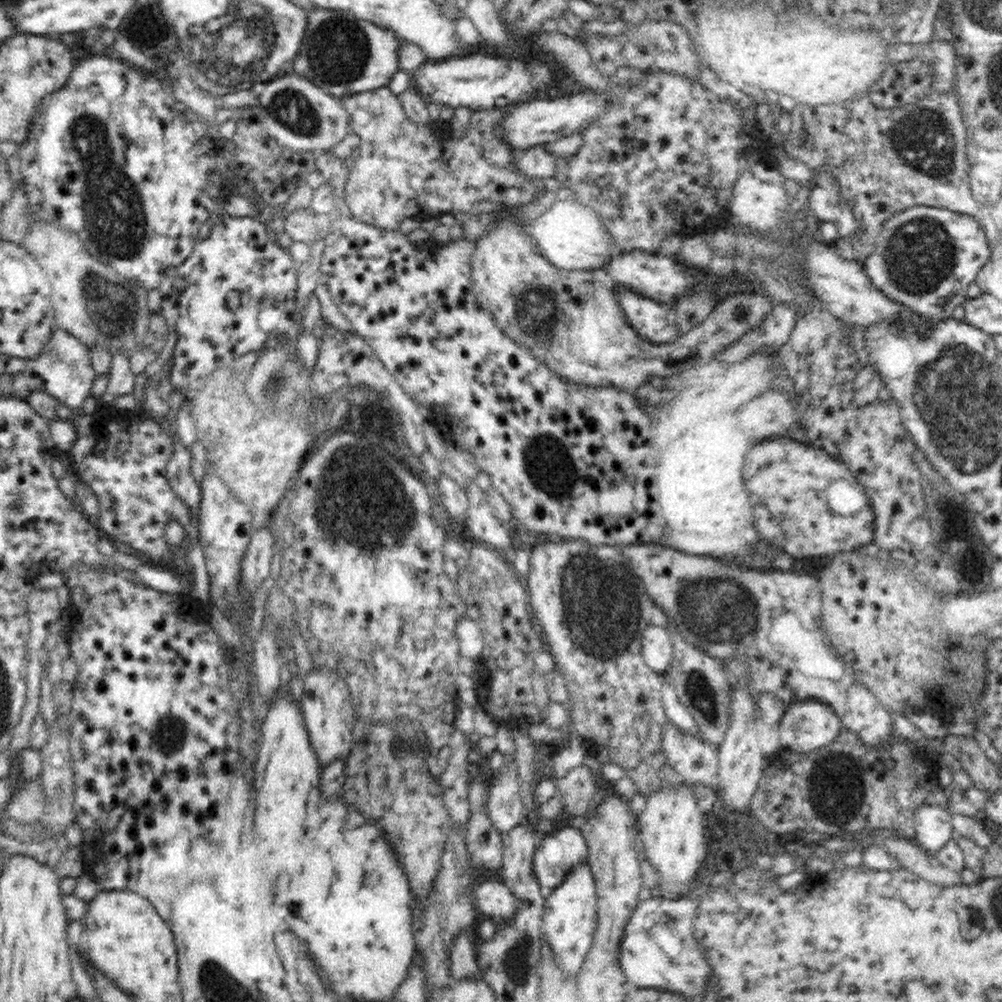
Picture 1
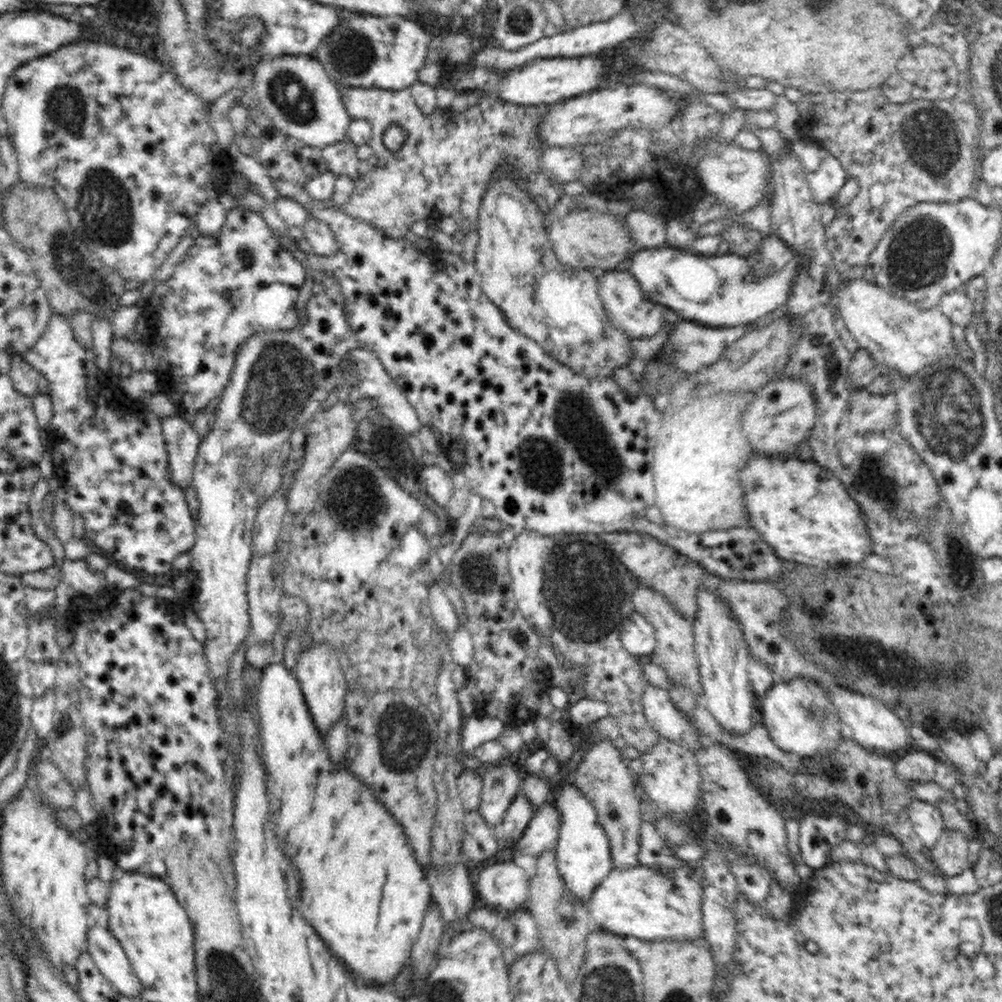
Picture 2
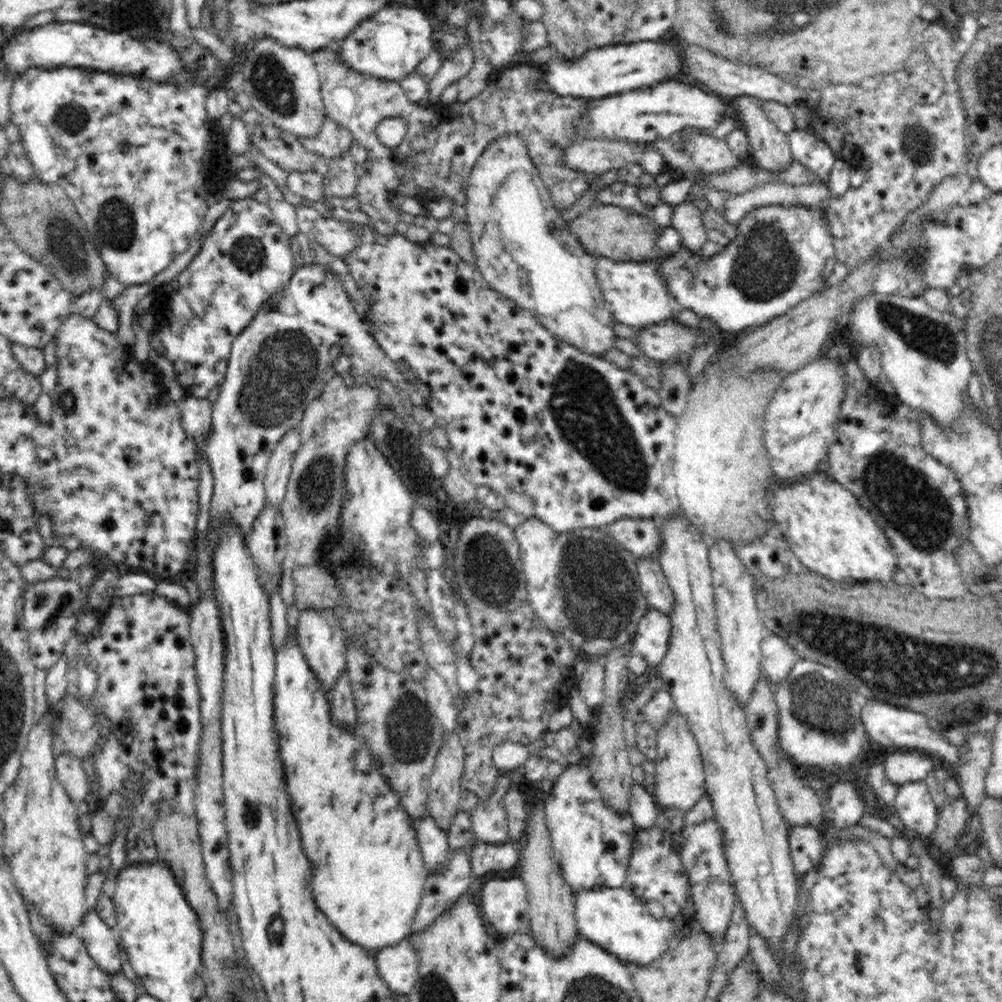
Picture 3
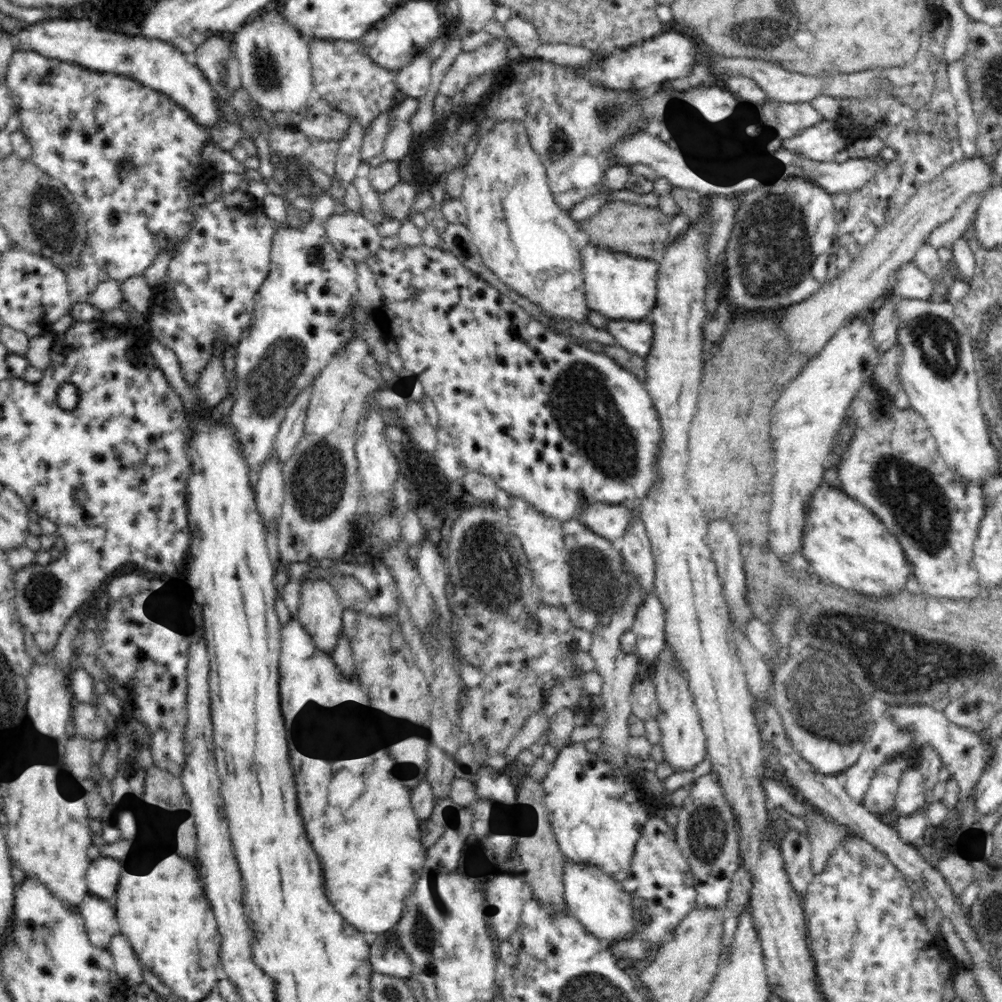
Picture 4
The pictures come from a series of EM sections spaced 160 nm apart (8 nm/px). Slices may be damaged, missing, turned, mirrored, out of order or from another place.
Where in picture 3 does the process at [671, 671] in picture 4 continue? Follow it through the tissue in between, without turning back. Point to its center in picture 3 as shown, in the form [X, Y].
[680, 783]

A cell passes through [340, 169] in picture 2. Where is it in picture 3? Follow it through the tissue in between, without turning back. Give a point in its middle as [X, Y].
[333, 140]

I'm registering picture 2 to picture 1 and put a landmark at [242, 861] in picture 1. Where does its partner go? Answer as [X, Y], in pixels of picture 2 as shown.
[249, 863]

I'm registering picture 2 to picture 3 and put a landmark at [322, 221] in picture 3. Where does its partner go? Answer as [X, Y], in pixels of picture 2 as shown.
[327, 225]

